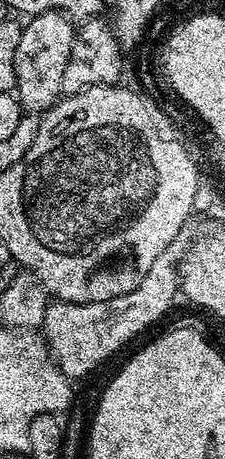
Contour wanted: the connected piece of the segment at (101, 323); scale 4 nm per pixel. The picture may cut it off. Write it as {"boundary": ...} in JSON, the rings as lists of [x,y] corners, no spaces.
{"boundary":[[[175,240],[158,258],[142,282],[130,294],[110,298],[106,302],[93,304],[49,303],[44,314],[42,335],[52,359],[60,365],[65,376],[77,378],[92,372],[103,360],[108,360],[123,344],[128,344],[139,332],[156,324],[168,312],[168,307],[178,300],[178,265],[184,258],[186,244]]]}

